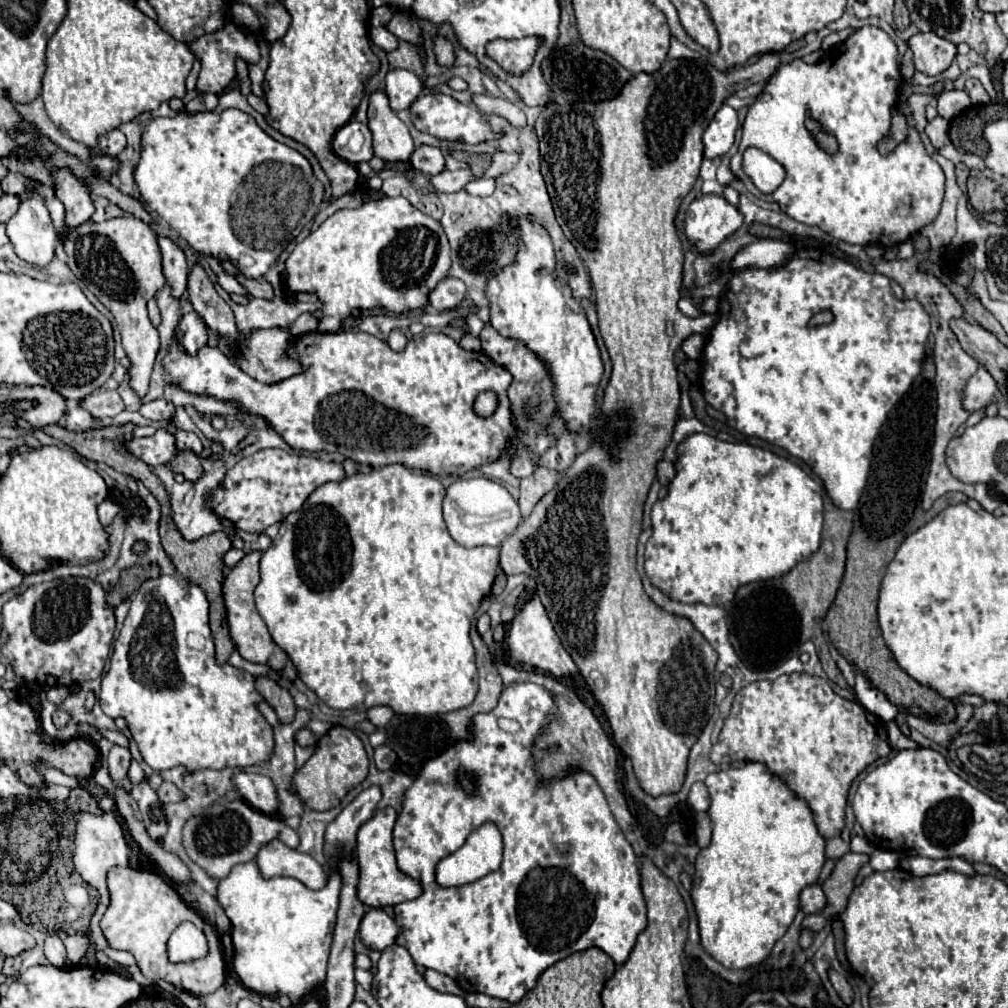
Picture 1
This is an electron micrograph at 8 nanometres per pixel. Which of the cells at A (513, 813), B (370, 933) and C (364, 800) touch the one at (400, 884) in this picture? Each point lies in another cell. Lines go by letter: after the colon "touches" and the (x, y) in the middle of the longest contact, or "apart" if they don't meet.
A: touches (400, 869)
B: touches (376, 907)
C: touches (358, 829)

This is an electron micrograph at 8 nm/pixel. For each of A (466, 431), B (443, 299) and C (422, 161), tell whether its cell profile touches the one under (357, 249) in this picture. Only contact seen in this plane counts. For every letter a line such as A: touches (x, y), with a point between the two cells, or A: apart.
A: touches (329, 332)
B: touches (434, 287)
C: apart

